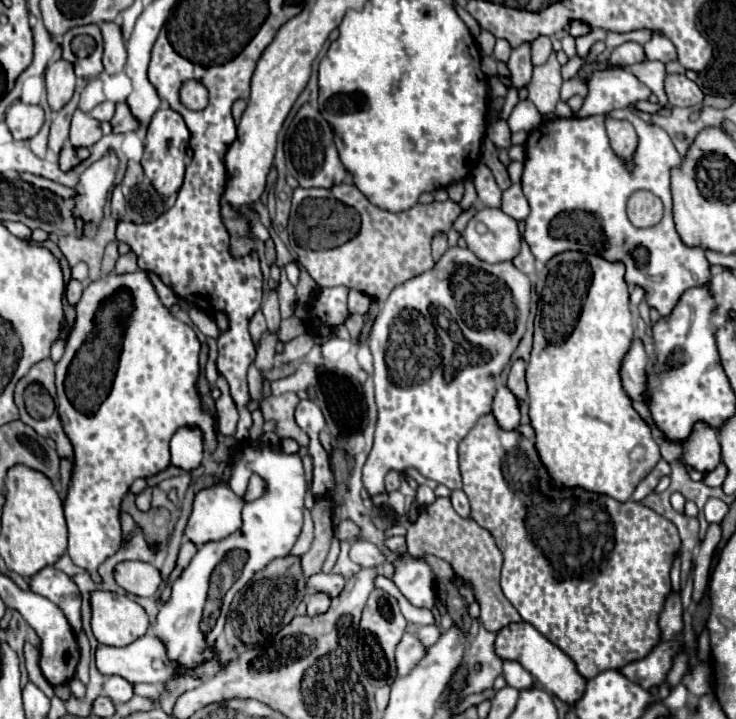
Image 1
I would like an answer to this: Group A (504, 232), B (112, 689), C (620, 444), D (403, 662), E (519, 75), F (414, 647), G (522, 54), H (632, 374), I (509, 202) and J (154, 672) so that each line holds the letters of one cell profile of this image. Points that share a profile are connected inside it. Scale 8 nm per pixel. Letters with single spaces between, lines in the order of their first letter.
A
B
C
D F
E G
H
I
J

